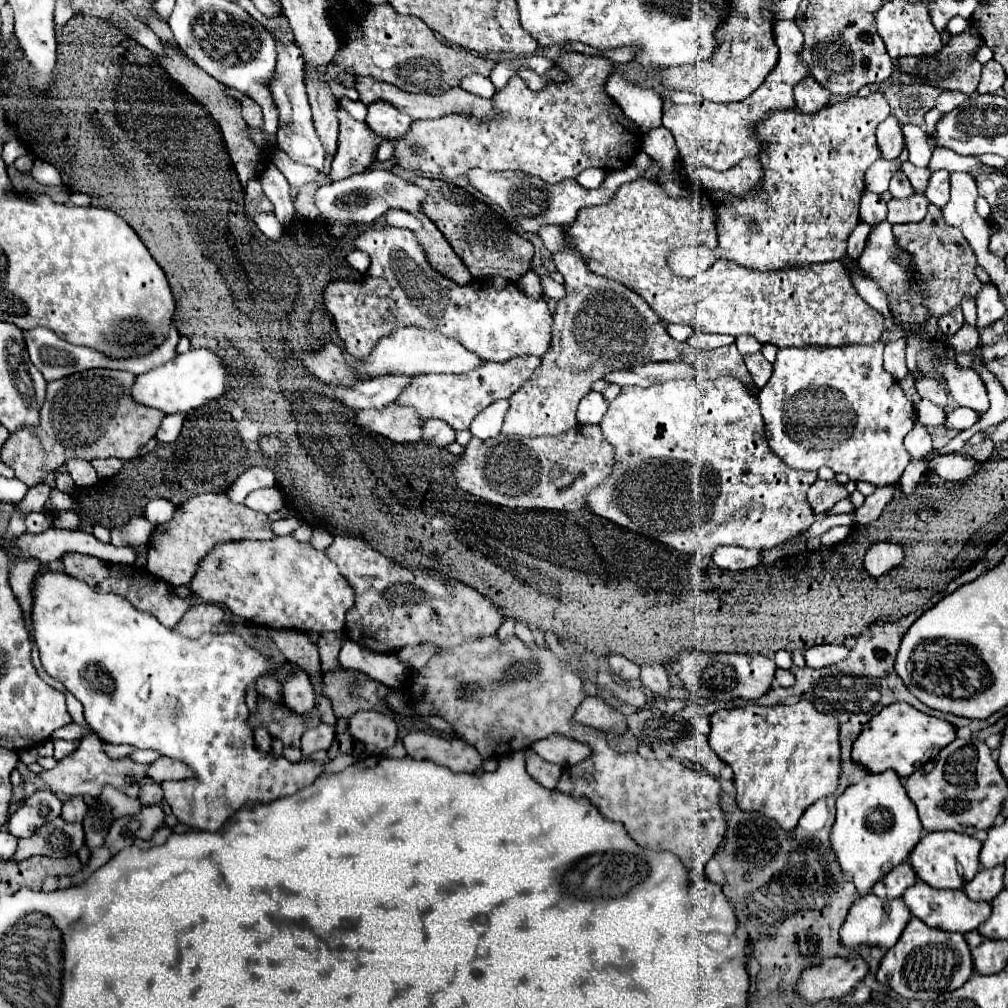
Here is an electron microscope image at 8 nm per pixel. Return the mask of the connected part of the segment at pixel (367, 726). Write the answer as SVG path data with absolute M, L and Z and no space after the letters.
M358 711L348 719L350 735L366 745L366 751L380 755L392 747L398 737L398 727L390 715L378 711Z

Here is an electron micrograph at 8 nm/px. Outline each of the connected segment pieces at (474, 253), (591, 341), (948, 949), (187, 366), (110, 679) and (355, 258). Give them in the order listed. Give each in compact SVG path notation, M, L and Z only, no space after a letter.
M414 177L412 183L428 191L424 203L424 213L428 219L442 231L456 255L466 263L472 277L504 277L508 281L518 281L524 273L530 271L530 261L534 257L534 245L528 239L522 239L494 209L490 209L480 199L472 197L466 189L436 181L428 177Z
M566 239L564 249L556 251L552 257L564 277L568 293L558 301L554 313L550 351L544 355L542 365L536 369L532 379L508 401L510 407L502 425L504 435L560 437L570 427L578 425L576 407L580 399L590 393L594 381L602 379L610 371L630 369L652 361L686 361L702 369L702 377L706 379L734 377L746 383L746 387L754 391L754 397L758 397L758 387L734 345L720 347L716 351L698 351L688 343L672 339L664 323L640 295L618 281L590 273L582 255L578 255Z
M912 917L906 929L902 931L898 943L892 949L888 949L884 959L880 961L876 979L880 983L890 985L904 999L930 1001L942 993L962 987L972 973L974 973L972 955L962 935L930 929L922 925L920 919Z
M190 349L188 353L176 355L172 361L168 361L162 367L156 367L148 373L142 373L136 377L134 387L130 389L130 397L138 405L154 407L170 413L188 413L212 399L218 399L226 387L234 381L228 367L220 361L220 357L208 349Z
M44 569L44 571L38 571L38 577L34 579L34 585L32 585L32 613L30 613L30 619L32 619L32 637L36 641L36 647L40 651L40 659L42 659L42 667L46 669L46 673L54 679L58 679L84 707L84 717L86 717L86 723L92 727L92 731L108 741L108 743L114 743L114 745L134 745L134 747L140 747L140 749L154 749L154 751L160 751L172 759L178 759L178 761L184 761L186 765L190 765L194 771L196 771L196 777L194 779L186 779L186 781L166 781L162 783L162 791L164 791L164 799L168 801L168 805L172 807L172 813L174 817L188 825L188 827L194 827L194 829L200 829L200 831L218 831L228 817L232 817L238 809L244 807L246 801L256 801L256 803L270 803L278 797L286 797L286 795L294 795L296 791L300 791L302 787L310 785L322 771L322 765L320 763L314 763L314 761L308 761L308 765L292 765L290 761L286 761L284 757L276 759L272 757L270 753L262 753L258 751L256 743L254 743L254 737L252 737L252 729L248 725L248 707L246 707L246 701L244 701L244 695L246 695L246 689L248 687L254 687L256 685L256 679L262 677L262 675L276 675L278 681L286 681L286 677L290 675L286 671L284 665L276 665L272 667L272 663L262 657L256 649L250 649L242 637L238 635L232 635L232 633L204 633L200 639L186 639L182 637L178 631L174 629L166 629L162 623L158 623L156 617L152 617L150 613L142 613L138 611L132 603L128 603L126 599L118 597L118 595L102 595L102 593L96 593L94 589L90 589L90 585L66 575L64 571L52 571L52 569Z
M352 251L350 255L348 255L348 263L350 263L350 267L354 267L356 271L360 271L360 273L364 273L366 271L366 267L370 267L370 257L366 255L366 253L362 253L362 251Z

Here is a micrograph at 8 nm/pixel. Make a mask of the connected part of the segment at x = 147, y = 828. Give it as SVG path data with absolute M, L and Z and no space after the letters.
M154 805L154 807L142 807L142 811L136 815L140 821L140 829L136 831L136 837L140 839L150 839L152 833L164 825L164 811Z

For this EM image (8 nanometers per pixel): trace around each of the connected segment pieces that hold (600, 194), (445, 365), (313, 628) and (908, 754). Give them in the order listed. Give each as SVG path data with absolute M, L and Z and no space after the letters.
M630 165L626 167L626 171L614 171L614 173L608 173L608 177L604 179L604 185L598 187L598 189L590 189L586 191L576 179L566 179L562 183L556 183L556 185L548 185L544 183L540 177L534 177L534 175L526 175L526 173L514 173L514 171L502 171L502 173L490 173L490 171L482 171L482 169L472 169L468 171L466 179L482 193L486 195L492 203L500 205L506 213L510 213L520 225L524 231L530 231L530 233L538 233L542 225L570 225L574 223L576 219L576 213L578 209L582 207L592 207L592 205L604 205L608 203L616 189L626 183L626 181L636 181L640 175L638 167L636 165Z
M404 327L400 331L394 331L392 335L384 337L378 347L370 353L364 361L350 361L356 375L426 375L426 373L466 373L474 367L480 367L484 359L480 359L476 353L468 351L454 339L448 339L444 335L438 335L436 331L426 331L418 327Z
M292 535L274 537L272 541L234 541L220 543L216 551L210 551L202 563L198 563L198 571L190 581L190 589L194 595L200 595L204 601L222 603L234 615L248 619L248 623L258 627L272 629L294 629L302 633L322 635L326 631L344 631L346 613L354 605L354 589L346 581L346 577L338 571L336 563L328 559L324 551L314 549L310 543L302 543Z
M894 703L884 707L858 735L852 745L852 759L868 773L882 773L892 769L898 777L908 777L924 763L934 759L950 741L956 739L956 729L944 719L924 715L908 703Z

